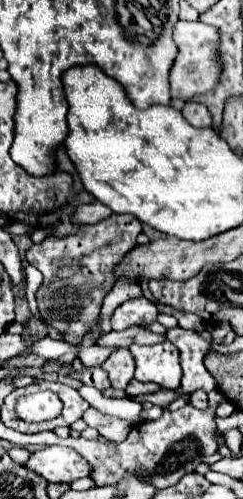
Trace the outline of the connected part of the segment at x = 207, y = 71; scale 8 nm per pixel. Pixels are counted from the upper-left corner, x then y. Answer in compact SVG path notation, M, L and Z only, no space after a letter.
M198 20L194 22L176 22L174 34L172 34L178 54L174 58L174 64L170 68L170 94L172 98L190 100L196 94L204 94L206 90L212 90L218 84L218 30L214 26L202 24Z

